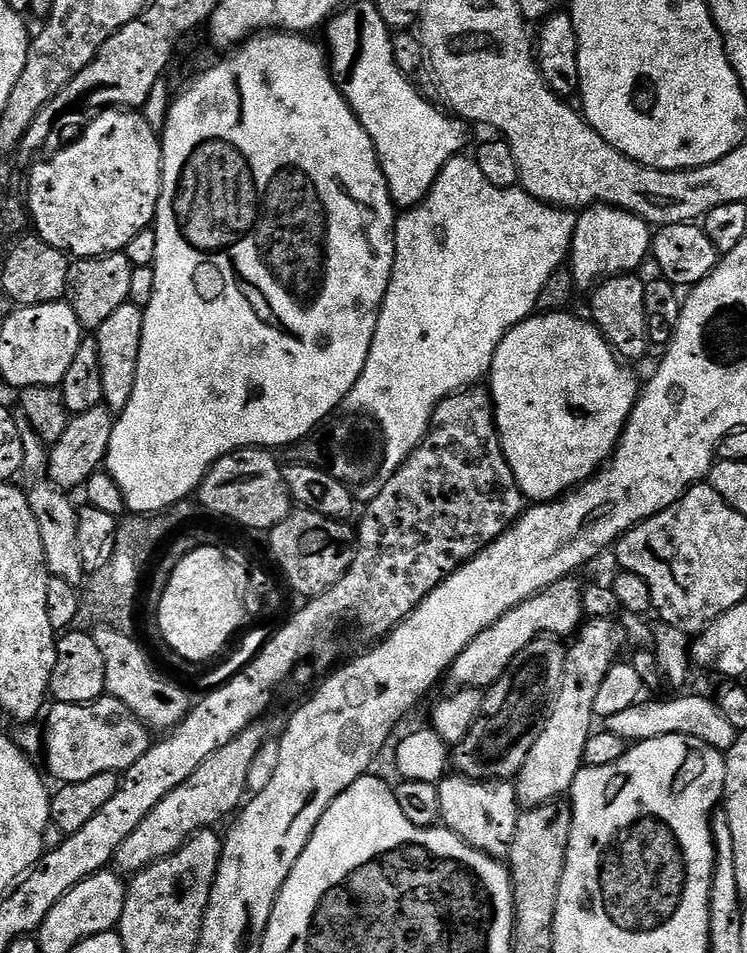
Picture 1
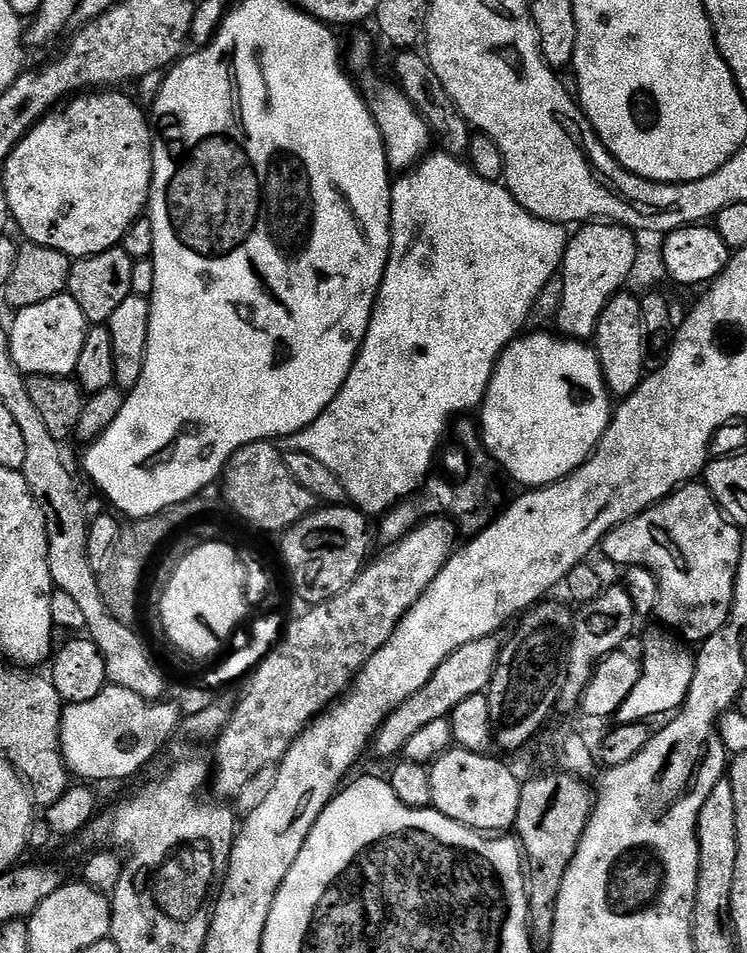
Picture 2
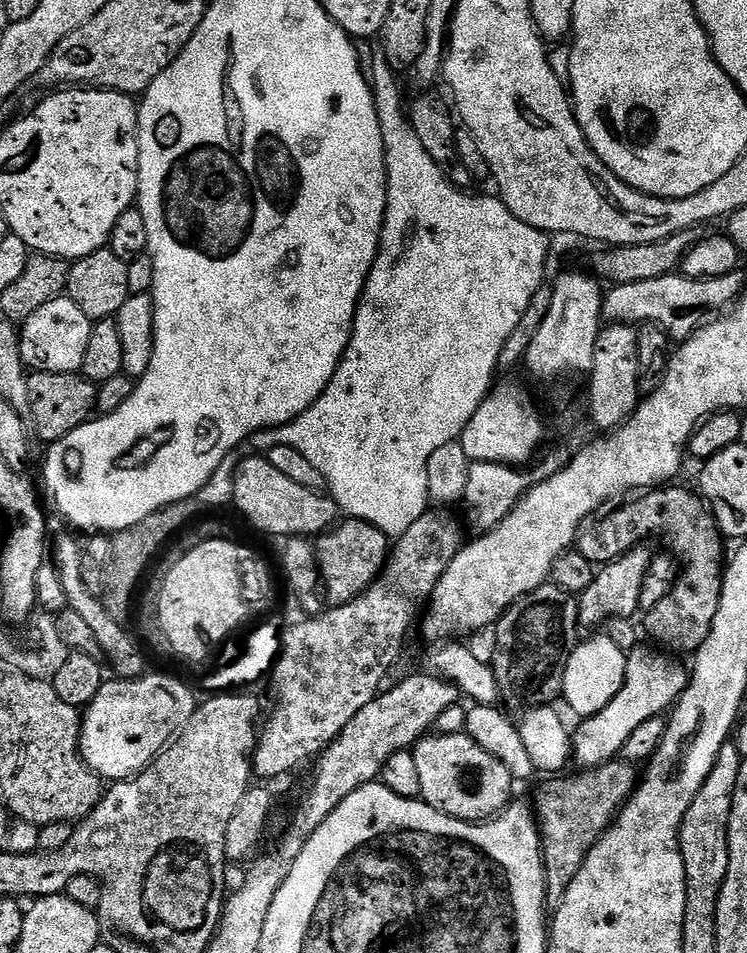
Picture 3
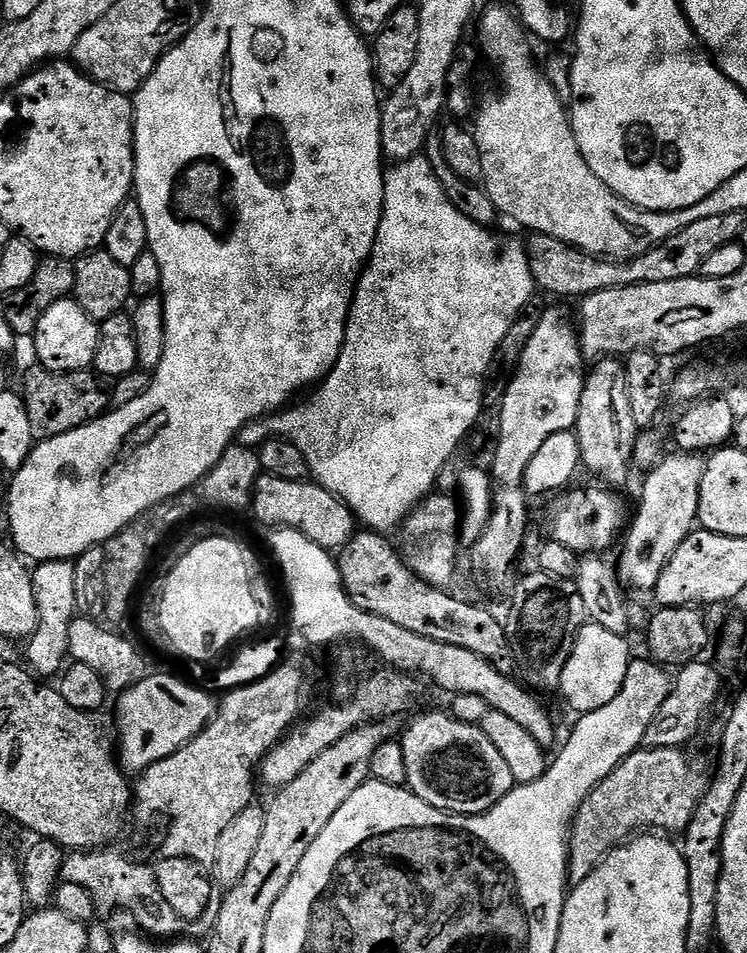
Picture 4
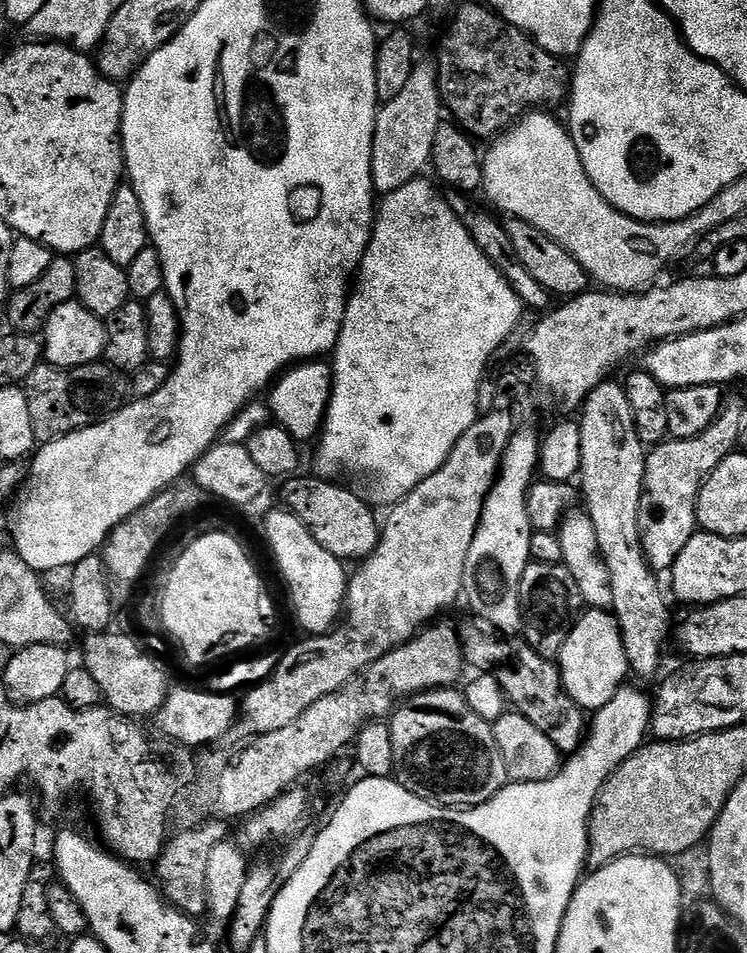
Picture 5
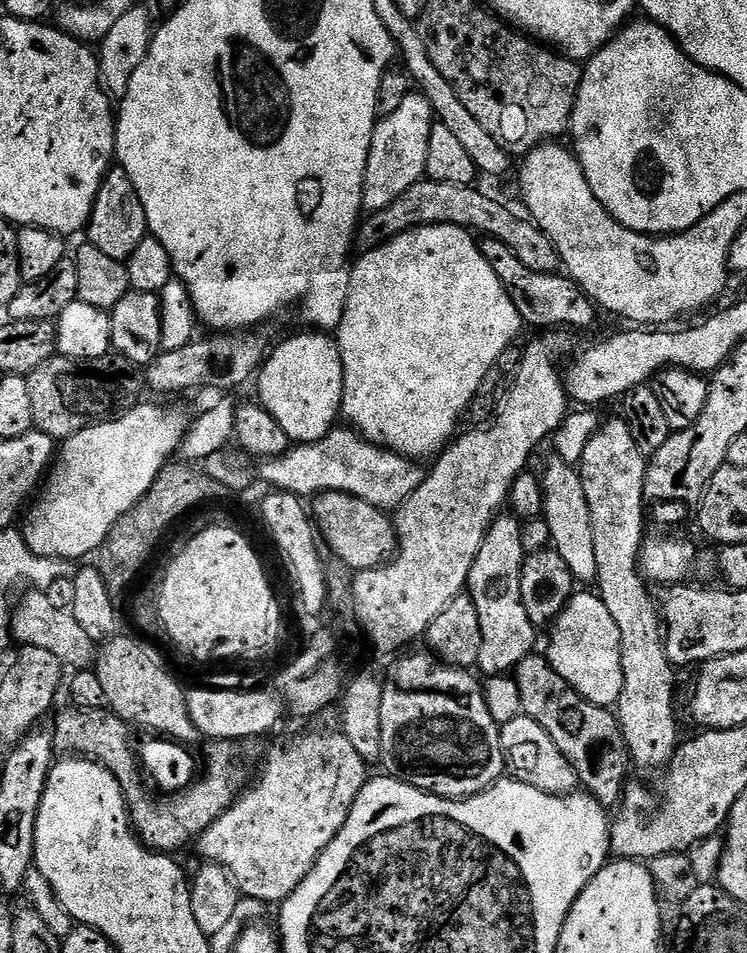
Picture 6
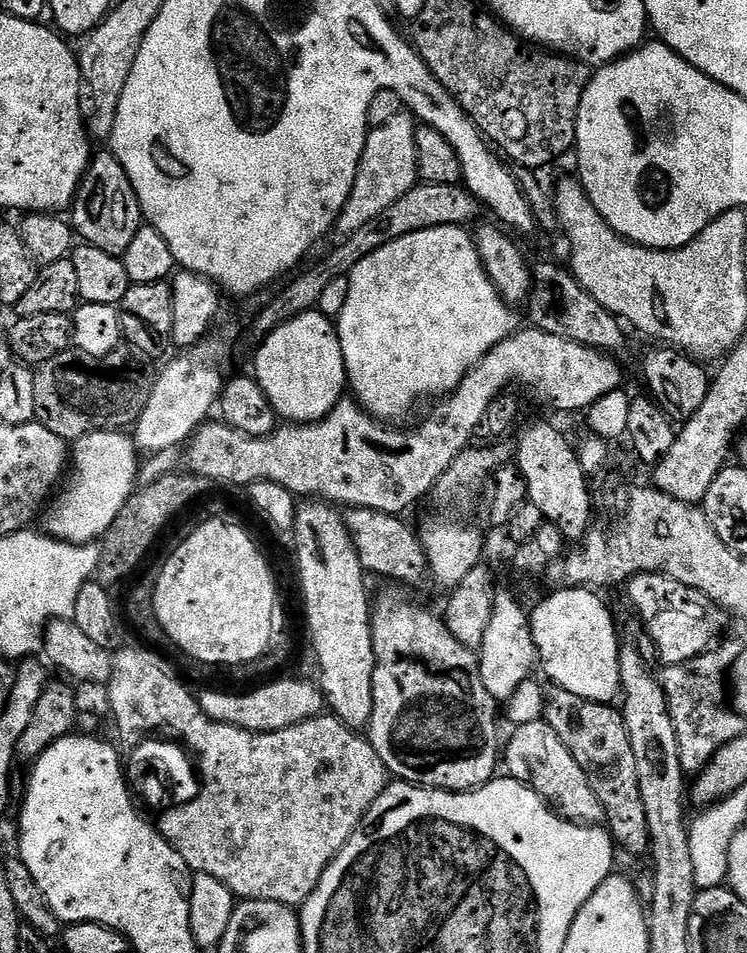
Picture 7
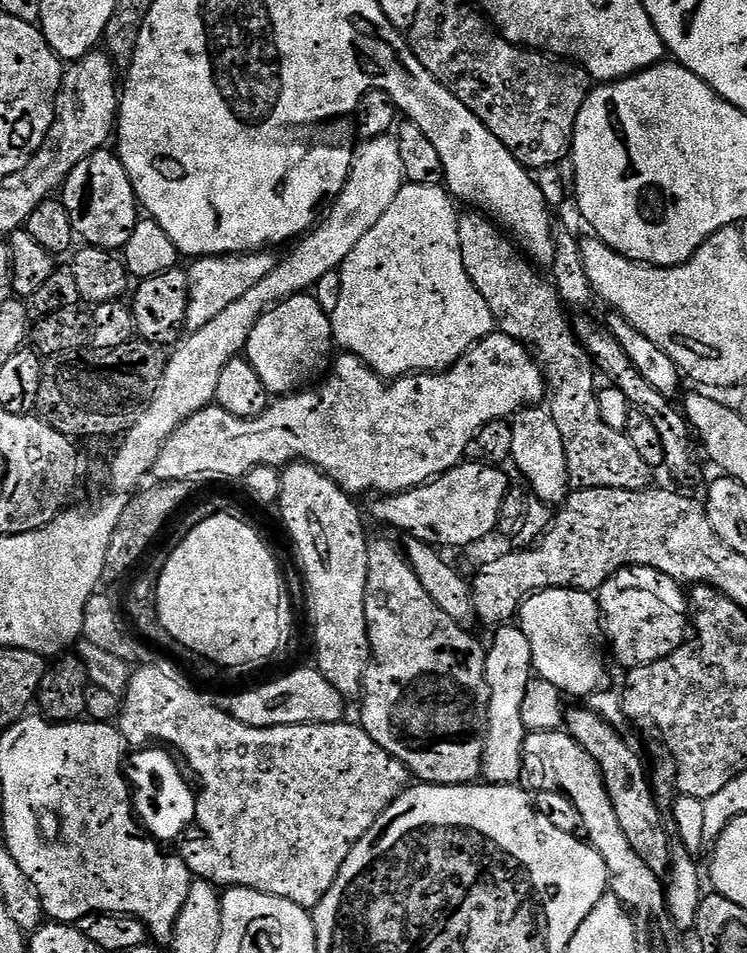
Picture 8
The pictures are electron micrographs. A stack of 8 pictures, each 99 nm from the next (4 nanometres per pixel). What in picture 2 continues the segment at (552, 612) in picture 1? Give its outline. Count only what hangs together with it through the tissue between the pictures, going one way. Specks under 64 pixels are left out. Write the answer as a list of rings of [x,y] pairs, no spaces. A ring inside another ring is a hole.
[[[499,635],[478,638],[474,642],[466,642],[438,670],[434,670],[434,678],[418,690],[402,706],[395,708],[386,719],[384,725],[376,731],[374,741],[374,752],[380,756],[397,756],[403,753],[406,742],[422,730],[422,726],[427,726],[429,722],[438,722],[451,717],[452,712],[458,706],[458,702],[466,702],[466,698],[474,698],[487,693],[488,685],[492,682],[492,675],[496,673],[496,667],[500,661],[500,651],[504,648],[504,640]]]

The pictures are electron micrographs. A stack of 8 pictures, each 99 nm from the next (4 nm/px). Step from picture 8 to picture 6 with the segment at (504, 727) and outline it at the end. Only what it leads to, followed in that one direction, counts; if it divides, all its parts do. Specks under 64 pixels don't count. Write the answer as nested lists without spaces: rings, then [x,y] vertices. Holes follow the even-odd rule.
[[[500,514],[493,519],[492,525],[484,534],[482,542],[482,550],[478,550],[478,558],[474,558],[474,566],[468,575],[466,585],[467,595],[472,597],[474,606],[480,615],[482,622],[482,642],[484,649],[480,655],[478,665],[479,671],[485,672],[485,677],[499,677],[501,674],[508,674],[515,670],[527,656],[533,655],[536,644],[536,636],[538,629],[530,622],[530,618],[526,614],[526,606],[522,602],[522,582],[520,575],[522,574],[522,566],[524,565],[524,557],[526,555],[522,546],[522,524],[515,515]]]

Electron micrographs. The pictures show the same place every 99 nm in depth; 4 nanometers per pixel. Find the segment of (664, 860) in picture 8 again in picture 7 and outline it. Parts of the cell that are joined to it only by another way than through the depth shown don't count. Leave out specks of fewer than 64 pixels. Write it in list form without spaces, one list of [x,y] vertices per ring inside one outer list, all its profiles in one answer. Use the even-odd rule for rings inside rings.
[[[555,686],[549,687],[544,693],[543,721],[549,724],[562,738],[566,750],[574,754],[574,762],[582,766],[587,774],[590,786],[604,807],[606,828],[617,849],[625,848],[632,856],[640,856],[652,847],[650,826],[646,824],[646,806],[642,806],[642,789],[638,786],[638,765],[634,759],[634,749],[630,746],[630,734],[626,730],[623,711],[612,709],[611,703],[599,704],[586,698],[578,698],[578,694],[570,694],[570,690],[562,690]]]

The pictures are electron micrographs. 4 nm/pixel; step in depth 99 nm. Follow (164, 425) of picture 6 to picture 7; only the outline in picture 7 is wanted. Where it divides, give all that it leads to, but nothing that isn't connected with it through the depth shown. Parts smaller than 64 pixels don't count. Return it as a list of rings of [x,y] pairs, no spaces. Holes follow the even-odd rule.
[[[91,432],[74,444],[76,473],[72,484],[65,483],[62,491],[43,513],[43,531],[67,544],[90,544],[99,541],[118,518],[124,505],[138,488],[138,447],[131,435],[119,432]]]

